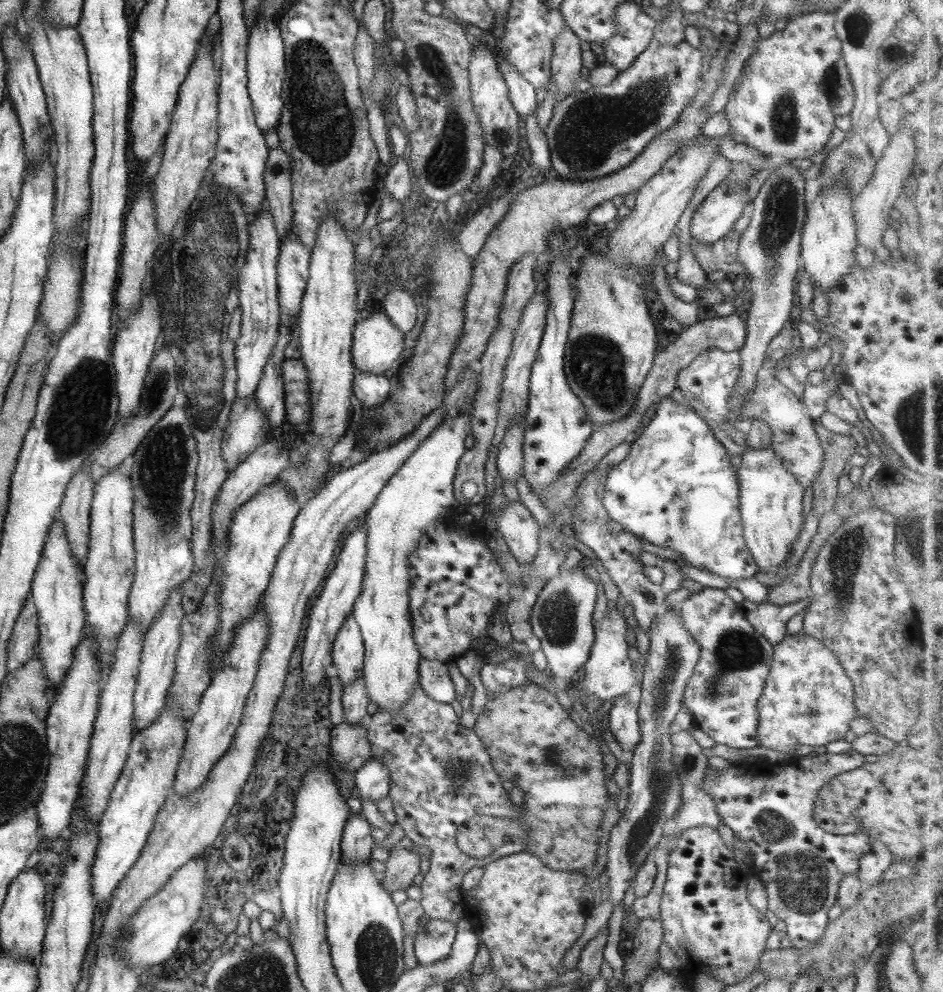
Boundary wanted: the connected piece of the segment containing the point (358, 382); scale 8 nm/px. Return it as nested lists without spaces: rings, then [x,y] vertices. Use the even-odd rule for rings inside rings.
[[[353,370],[353,388],[351,390],[354,401],[358,401],[362,408],[371,408],[381,404],[391,388],[390,381],[383,374],[369,374]]]

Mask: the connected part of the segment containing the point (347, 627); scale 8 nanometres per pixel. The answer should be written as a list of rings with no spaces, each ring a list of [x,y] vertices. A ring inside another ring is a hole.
[[[351,612],[345,617],[333,640],[331,651],[331,672],[337,674],[337,678],[341,680],[342,689],[361,676],[364,657],[360,629]]]

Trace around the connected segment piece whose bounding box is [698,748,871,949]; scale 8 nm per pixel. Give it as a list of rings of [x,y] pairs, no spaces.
[[[848,749],[845,753],[831,754],[821,753],[814,757],[804,756],[798,760],[789,760],[783,766],[765,763],[761,772],[757,774],[737,774],[736,764],[729,766],[727,770],[715,770],[711,772],[709,766],[698,787],[701,787],[713,801],[715,813],[723,824],[730,828],[732,836],[749,848],[751,854],[751,875],[756,876],[765,888],[766,909],[773,912],[778,920],[785,922],[785,934],[794,949],[808,947],[823,935],[827,919],[827,910],[835,904],[839,882],[843,876],[853,874],[858,870],[859,858],[869,849],[869,835],[855,829],[850,835],[835,835],[821,830],[813,822],[813,803],[819,789],[825,783],[841,774],[863,765],[863,755]]]

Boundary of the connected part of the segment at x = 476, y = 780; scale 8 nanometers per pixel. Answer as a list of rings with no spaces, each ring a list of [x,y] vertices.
[[[413,684],[411,696],[397,715],[384,711],[376,713],[370,711],[365,721],[367,740],[371,748],[370,758],[377,758],[389,773],[388,796],[391,799],[396,823],[403,828],[405,838],[409,838],[415,846],[425,846],[431,857],[428,859],[429,868],[419,884],[421,899],[419,905],[424,916],[435,920],[452,920],[451,902],[446,896],[449,890],[460,889],[463,875],[473,866],[483,868],[487,863],[509,854],[524,851],[525,843],[521,839],[507,841],[497,848],[490,856],[484,858],[470,858],[462,854],[455,842],[455,830],[471,818],[509,818],[517,820],[517,824],[524,818],[517,817],[519,806],[511,803],[509,795],[503,789],[499,775],[495,773],[489,762],[489,753],[483,747],[472,729],[461,727],[450,704],[429,699],[418,684]]]

